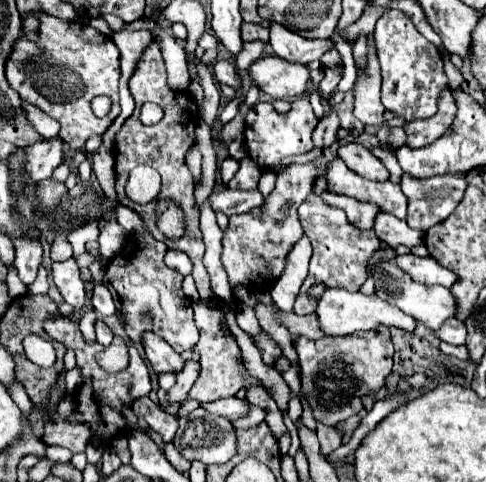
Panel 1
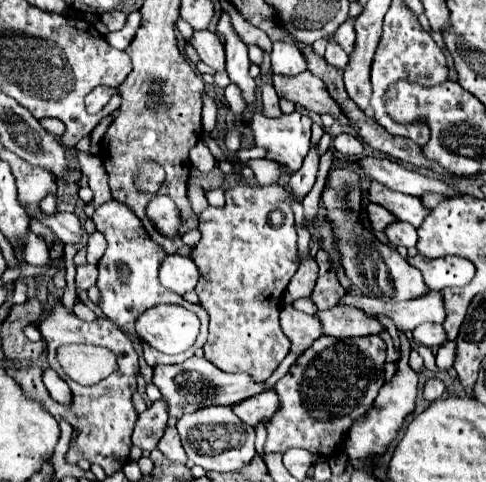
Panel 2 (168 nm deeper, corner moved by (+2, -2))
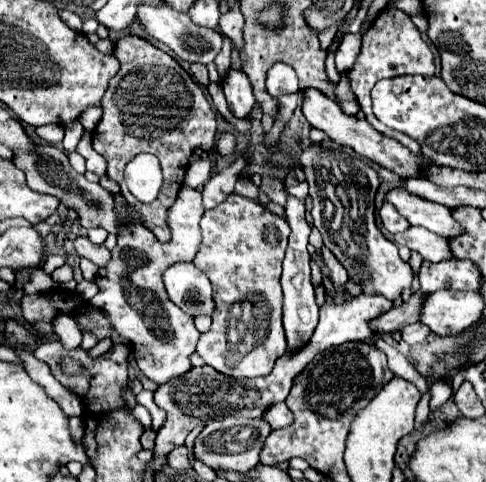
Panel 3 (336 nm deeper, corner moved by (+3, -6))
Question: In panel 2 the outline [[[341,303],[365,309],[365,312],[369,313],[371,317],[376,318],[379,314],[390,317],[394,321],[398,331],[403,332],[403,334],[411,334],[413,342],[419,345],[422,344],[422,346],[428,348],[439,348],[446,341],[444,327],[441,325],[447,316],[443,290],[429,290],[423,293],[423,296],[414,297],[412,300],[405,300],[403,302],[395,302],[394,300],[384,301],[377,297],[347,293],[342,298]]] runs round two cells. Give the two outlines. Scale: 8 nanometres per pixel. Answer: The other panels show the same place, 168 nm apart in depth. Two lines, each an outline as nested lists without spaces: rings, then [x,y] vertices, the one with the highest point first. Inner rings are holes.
[[[429,290],[423,296],[403,302],[347,293],[341,303],[365,309],[371,317],[386,315],[403,334],[411,334],[416,326],[424,322],[442,324],[447,316],[443,290]]]
[[[424,322],[416,326],[411,335],[414,343],[422,344],[428,348],[439,348],[446,341],[444,327],[432,322]]]

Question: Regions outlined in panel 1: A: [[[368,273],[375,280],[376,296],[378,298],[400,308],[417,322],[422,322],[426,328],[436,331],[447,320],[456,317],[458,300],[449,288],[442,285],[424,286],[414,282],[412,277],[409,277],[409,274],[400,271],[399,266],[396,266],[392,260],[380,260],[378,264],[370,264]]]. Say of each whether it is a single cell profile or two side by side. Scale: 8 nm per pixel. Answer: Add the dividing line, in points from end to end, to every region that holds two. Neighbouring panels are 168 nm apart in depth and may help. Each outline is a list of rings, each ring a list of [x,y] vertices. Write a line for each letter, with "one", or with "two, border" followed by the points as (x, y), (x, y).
A: one

